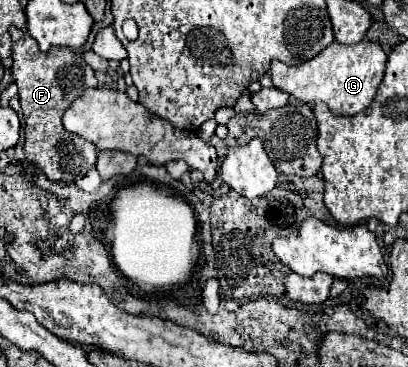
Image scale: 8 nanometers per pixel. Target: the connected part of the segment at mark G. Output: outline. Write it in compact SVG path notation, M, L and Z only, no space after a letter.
M362 40L352 46L342 46L334 42L328 48L324 48L318 56L314 56L310 62L304 62L300 66L288 66L280 60L274 60L270 64L270 76L278 90L292 94L300 102L314 104L322 100L332 110L332 114L354 116L374 100L374 94L386 70L386 60L386 52L376 42Z

